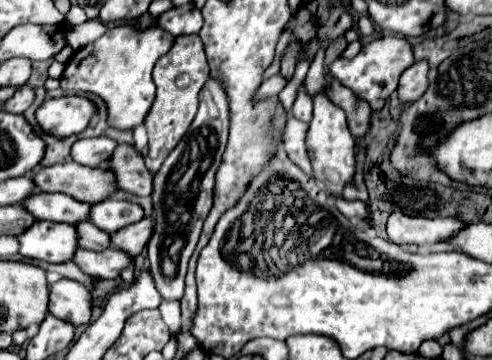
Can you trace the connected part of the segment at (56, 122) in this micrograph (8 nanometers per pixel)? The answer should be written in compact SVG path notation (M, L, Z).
M63 96L63 98L49 98L45 100L35 118L39 126L57 138L67 138L73 134L81 134L91 116L95 114L95 104L83 96Z

